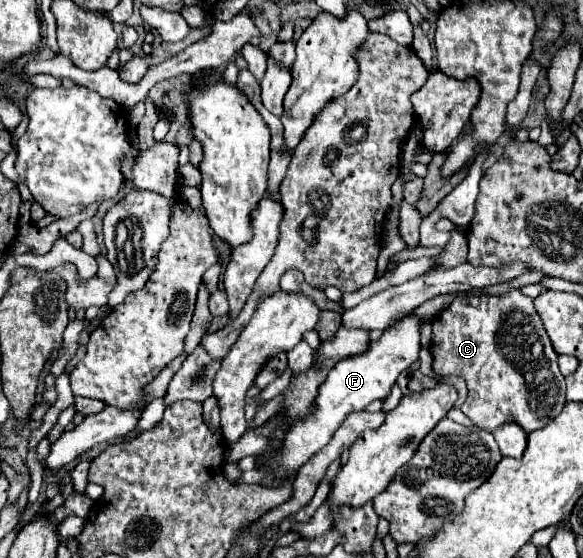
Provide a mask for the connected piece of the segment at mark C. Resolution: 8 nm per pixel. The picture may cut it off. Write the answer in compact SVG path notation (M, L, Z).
M511 289L503 295L457 295L433 323L431 355L437 375L457 375L465 379L469 395L461 411L489 433L503 423L517 423L523 431L531 433L555 419L567 403L565 377L557 367L557 353L545 333L533 299L523 295L521 289Z

